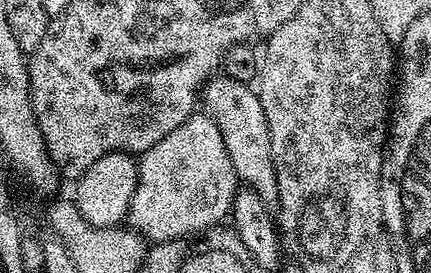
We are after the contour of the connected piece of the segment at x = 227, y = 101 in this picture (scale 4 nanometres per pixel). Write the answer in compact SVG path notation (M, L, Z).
M220 73L204 84L202 107L218 125L222 141L226 141L237 180L247 190L258 193L262 201L270 205L279 204L278 181L270 149L270 129L266 125L266 113L262 109L259 94L249 84L239 83L238 80L229 79L226 74Z

